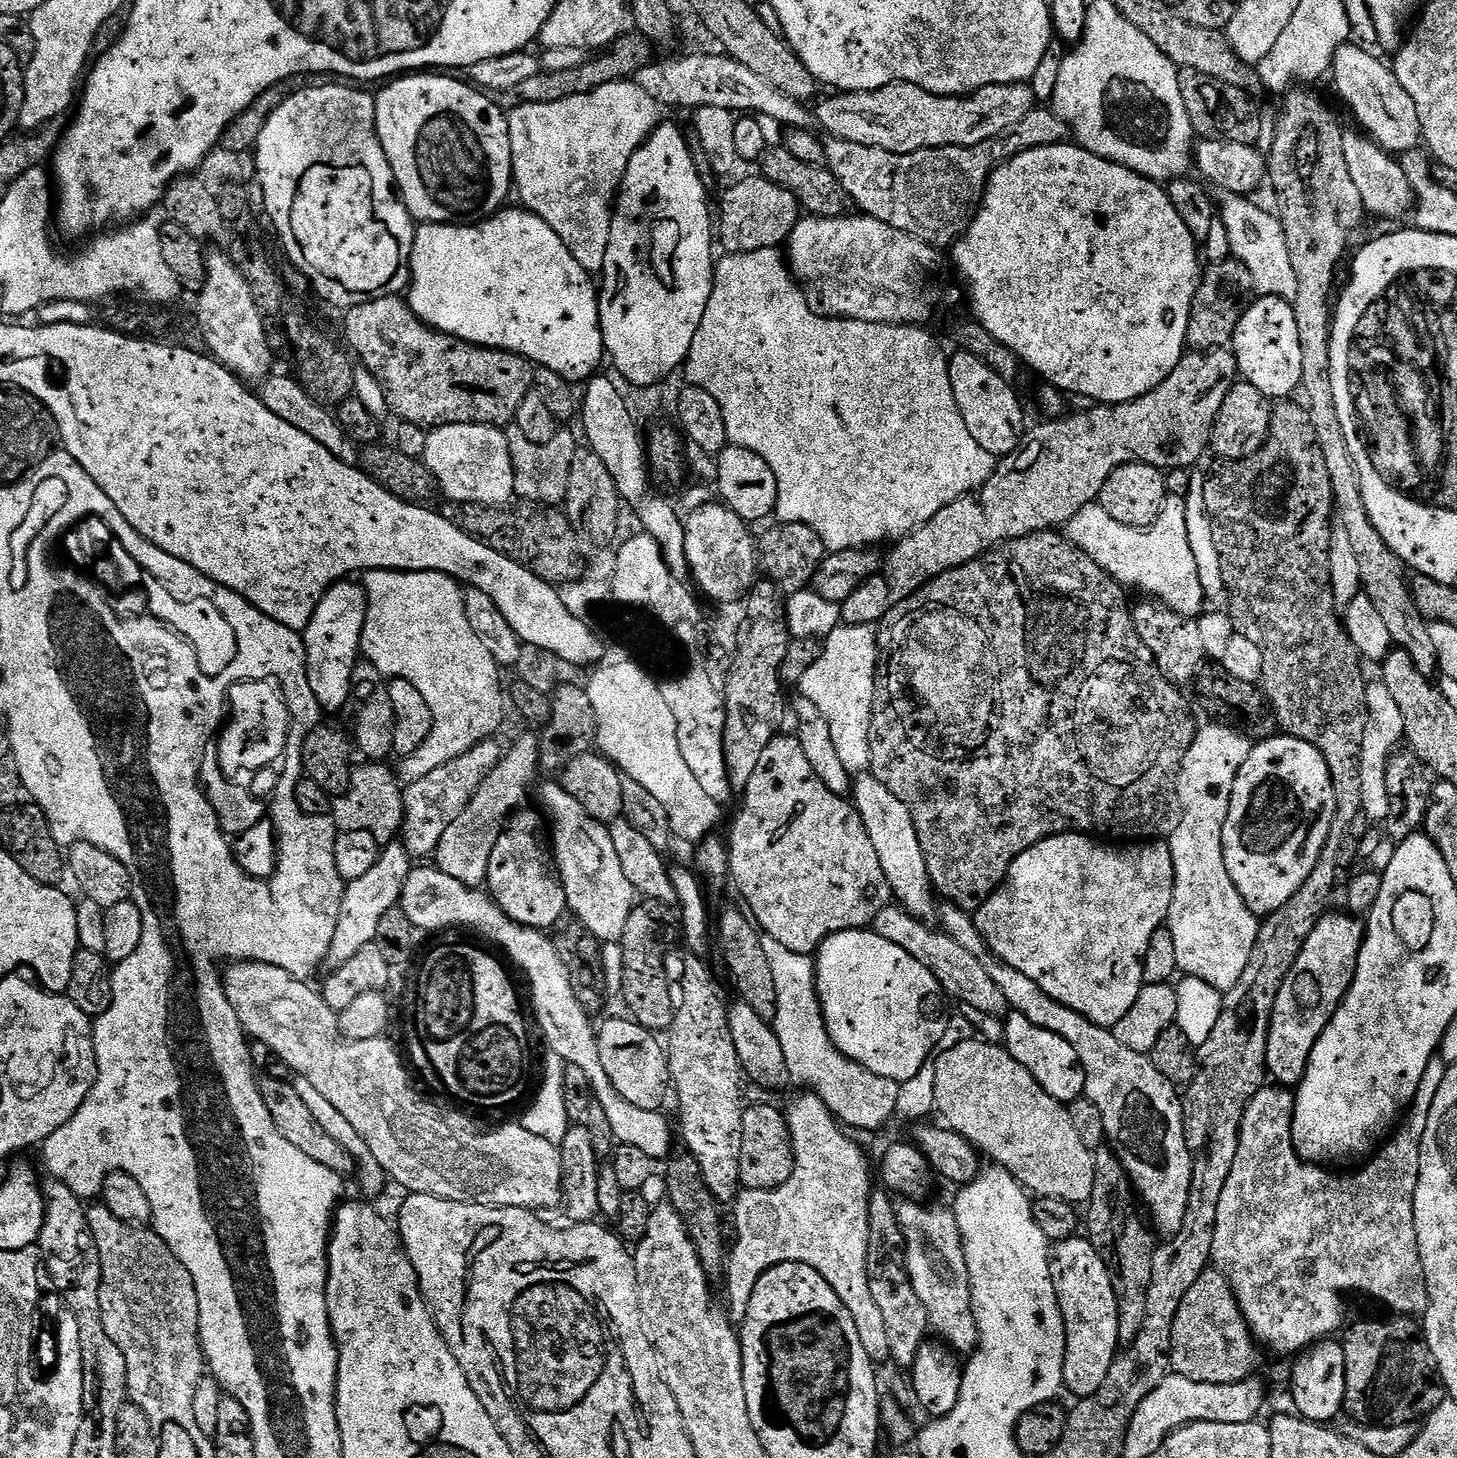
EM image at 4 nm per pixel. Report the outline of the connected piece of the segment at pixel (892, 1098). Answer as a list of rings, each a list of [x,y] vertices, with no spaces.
[[[761,935],[760,941],[762,950],[766,950],[766,962],[770,962],[770,974],[774,974],[776,1014],[771,1017],[770,1023],[782,1044],[791,1079],[796,1082],[801,1080],[804,1086],[822,1098],[841,1125],[849,1129],[882,1127],[888,1119],[897,1115],[900,1084],[866,1070],[836,1049],[824,1021],[820,997],[816,994],[813,957],[794,954],[794,950],[786,950],[782,942],[774,942],[774,938],[766,935]]]

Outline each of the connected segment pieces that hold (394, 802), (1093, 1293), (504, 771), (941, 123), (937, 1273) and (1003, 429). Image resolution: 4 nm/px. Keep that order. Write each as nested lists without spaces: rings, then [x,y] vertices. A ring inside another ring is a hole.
[[[364,762],[353,767],[352,785],[347,792],[331,805],[330,815],[335,820],[337,829],[366,830],[374,834],[374,838],[387,846],[401,835],[404,822],[404,793],[402,784],[396,781],[396,776],[390,769],[384,768],[380,762]]]
[[[1087,1238],[1055,1241],[1048,1261],[1054,1294],[1058,1298],[1066,1330],[1064,1388],[1072,1391],[1073,1397],[1083,1398],[1094,1394],[1098,1386],[1106,1382],[1106,1374],[1110,1374],[1110,1366],[1115,1362],[1122,1344],[1114,1286],[1098,1250],[1094,1250]]]
[[[535,735],[518,737],[513,742],[512,749],[509,752],[507,749],[497,764],[481,778],[479,786],[469,796],[458,818],[454,818],[450,826],[446,826],[446,834],[442,834],[442,842],[438,842],[434,853],[435,867],[450,874],[450,878],[458,878],[458,882],[463,884],[483,885],[496,840],[506,821],[513,815],[511,812],[523,802],[524,795],[528,792],[528,783],[535,778],[539,768],[539,739]]]
[[[1027,83],[1023,84],[995,84],[994,86],[986,86],[977,92],[970,92],[967,96],[961,98],[959,96],[936,96],[933,92],[922,90],[913,84],[887,84],[873,92],[840,92],[832,94],[829,100],[821,102],[817,108],[814,108],[814,120],[818,125],[819,131],[827,134],[833,140],[845,140],[846,142],[858,142],[862,146],[870,146],[871,148],[881,148],[882,150],[890,150],[898,154],[910,154],[914,150],[922,150],[923,148],[941,148],[942,146],[974,146],[978,142],[986,142],[986,138],[994,138],[998,134],[1002,134],[1002,130],[1006,130],[1006,126],[1014,126],[1014,122],[1026,118],[1026,114],[1030,114],[1030,110],[1034,106],[1031,87]]]
[[[904,1198],[896,1204],[896,1217],[900,1223],[900,1232],[904,1236],[904,1264],[908,1268],[908,1277],[910,1282],[914,1286],[914,1294],[918,1294],[918,1298],[922,1302],[922,1306],[926,1308],[926,1314],[928,1315],[928,1326],[933,1333],[937,1332],[939,1339],[943,1343],[947,1344],[953,1352],[957,1354],[971,1354],[976,1351],[980,1343],[980,1331],[976,1325],[976,1319],[974,1318],[974,1310],[972,1309],[972,1291],[970,1290],[970,1274],[968,1273],[968,1267],[966,1266],[966,1254],[964,1253],[964,1243],[960,1237],[960,1227],[956,1221],[956,1213],[951,1207],[948,1208],[931,1208],[928,1204],[916,1204],[915,1199]]]
[[[953,351],[948,361],[948,390],[953,392],[954,402],[958,406],[958,414],[962,414],[962,422],[966,422],[966,430],[982,450],[990,455],[1003,458],[1016,451],[1020,441],[1024,439],[1024,408],[1016,397],[1013,385],[1003,380],[990,366],[986,366],[974,354]]]

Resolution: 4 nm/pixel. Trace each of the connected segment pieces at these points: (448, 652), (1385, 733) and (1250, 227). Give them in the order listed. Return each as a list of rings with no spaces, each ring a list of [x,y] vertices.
[[[365,572],[362,576],[362,587],[365,596],[368,598],[368,613],[364,619],[364,629],[360,635],[360,652],[363,659],[375,666],[386,678],[410,682],[410,686],[414,686],[414,690],[418,690],[418,694],[422,694],[422,698],[432,715],[430,721],[432,729],[426,738],[426,742],[422,742],[422,746],[418,746],[418,750],[414,750],[414,754],[406,757],[406,764],[408,764],[407,779],[414,781],[418,778],[426,778],[426,774],[430,774],[430,770],[436,770],[438,766],[442,766],[446,762],[450,762],[454,758],[469,752],[478,741],[493,735],[492,727],[496,724],[496,711],[500,708],[500,700],[502,704],[501,669],[498,667],[496,660],[490,658],[486,646],[482,646],[482,642],[478,642],[478,634],[474,634],[474,630],[470,630],[470,622],[466,622],[464,592],[461,585],[453,580],[451,576],[443,576],[437,572]]]
[[[1382,682],[1368,684],[1366,690],[1366,702],[1368,703],[1368,725],[1363,730],[1362,754],[1359,755],[1359,777],[1361,779],[1362,812],[1372,822],[1383,822],[1390,814],[1390,798],[1386,794],[1386,766],[1388,759],[1401,747],[1404,740],[1404,727],[1402,726],[1402,714],[1398,710],[1398,705],[1394,703],[1394,698],[1390,698],[1390,690]]]
[[[1225,195],[1225,200],[1218,204],[1218,220],[1229,238],[1229,250],[1231,255],[1246,266],[1246,270],[1252,279],[1253,289],[1260,296],[1277,296],[1289,302],[1293,301],[1297,295],[1297,279],[1293,271],[1293,264],[1290,262],[1290,251],[1287,250],[1286,235],[1282,226],[1271,211],[1259,208],[1252,198],[1247,195]]]

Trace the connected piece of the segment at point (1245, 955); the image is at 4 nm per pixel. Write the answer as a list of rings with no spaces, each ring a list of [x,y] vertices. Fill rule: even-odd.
[[[1205,723],[1184,764],[1180,780],[1183,800],[1180,821],[1167,841],[1172,851],[1174,888],[1166,921],[1173,936],[1179,971],[1184,976],[1210,982],[1221,994],[1230,991],[1234,982],[1242,978],[1260,929],[1260,920],[1246,906],[1226,870],[1222,850],[1222,830],[1226,826],[1226,814],[1230,814],[1234,778],[1242,762],[1246,762],[1253,741],[1243,731],[1224,724]]]

